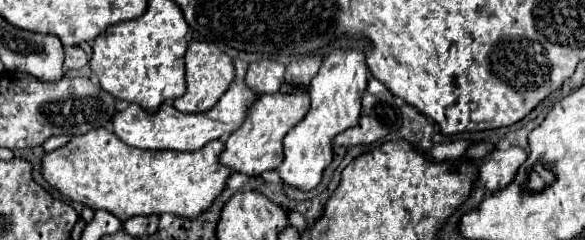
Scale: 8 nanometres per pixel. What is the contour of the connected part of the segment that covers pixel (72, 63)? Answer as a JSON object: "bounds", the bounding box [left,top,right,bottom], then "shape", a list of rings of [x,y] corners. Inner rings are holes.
{"bounds":[65,47,87,69],"shape":[[[81,47],[65,49],[65,67],[67,69],[81,69],[87,65],[87,55]]]}

